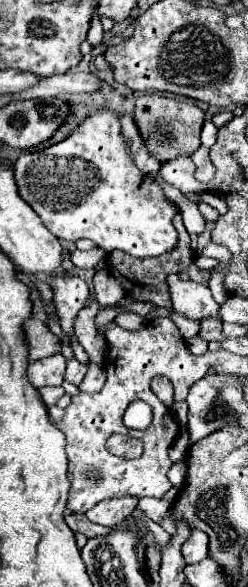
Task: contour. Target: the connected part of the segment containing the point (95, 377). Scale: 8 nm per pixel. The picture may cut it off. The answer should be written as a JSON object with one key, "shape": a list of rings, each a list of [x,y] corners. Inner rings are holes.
{"shape":[[[90,362],[90,364],[88,364],[88,374],[86,374],[84,380],[78,384],[78,390],[92,394],[92,392],[102,390],[104,382],[106,382],[106,372],[104,372],[104,368]]]}

